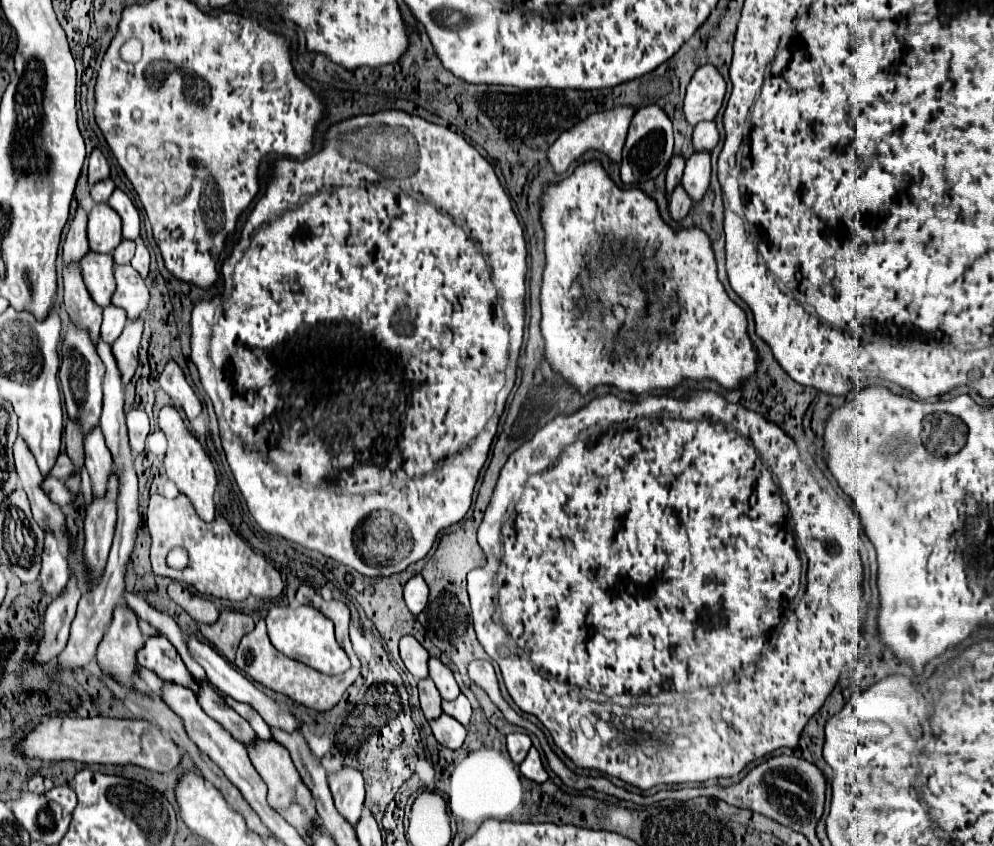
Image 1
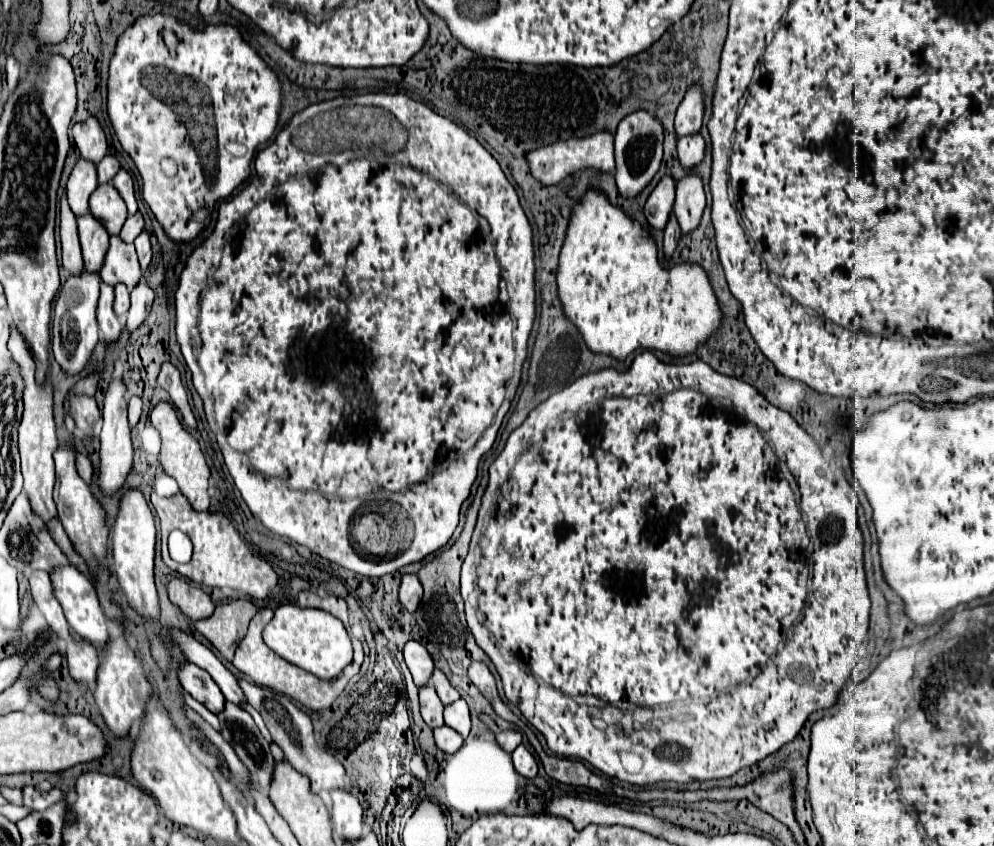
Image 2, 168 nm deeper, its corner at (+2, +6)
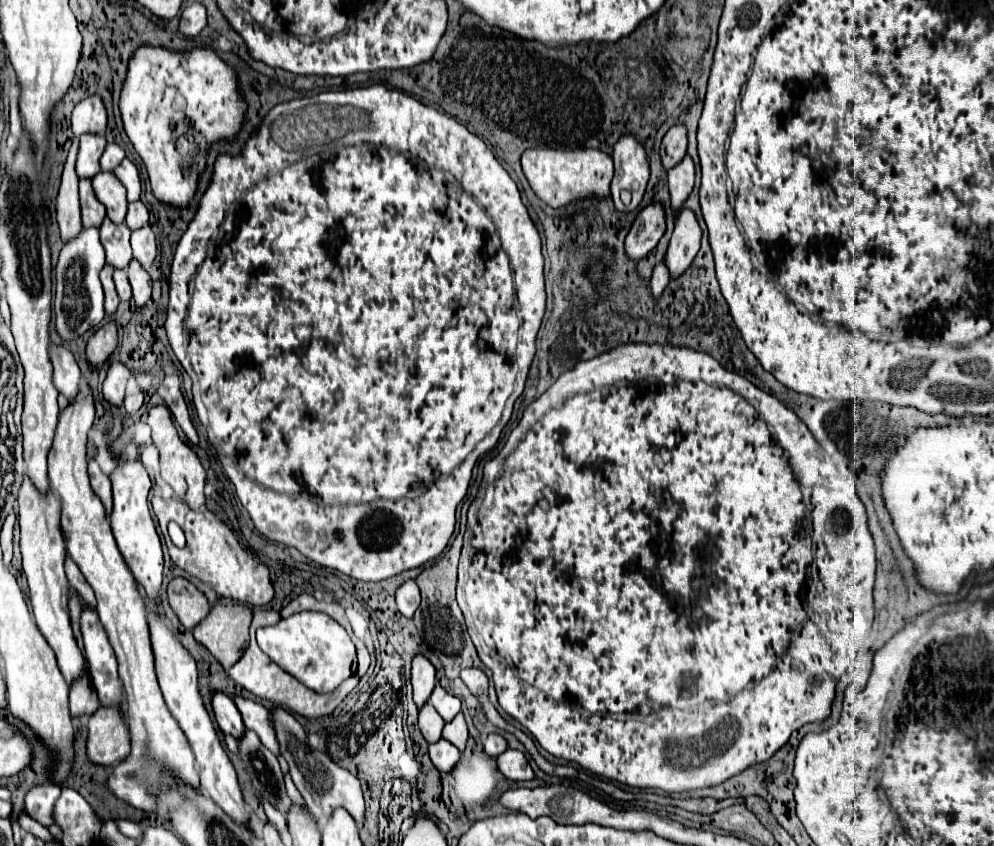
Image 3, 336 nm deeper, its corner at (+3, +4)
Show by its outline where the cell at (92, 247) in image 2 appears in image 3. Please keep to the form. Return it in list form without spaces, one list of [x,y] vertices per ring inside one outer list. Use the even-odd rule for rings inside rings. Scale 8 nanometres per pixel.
[[[81,178],[79,194],[81,194],[83,226],[97,226],[99,228],[99,222],[103,222],[103,218],[105,218],[105,206],[97,200],[89,178]]]

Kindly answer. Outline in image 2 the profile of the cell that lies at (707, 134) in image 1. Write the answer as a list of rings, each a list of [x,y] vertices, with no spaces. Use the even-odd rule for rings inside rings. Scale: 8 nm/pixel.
[[[700,132],[678,138],[678,158],[686,168],[694,168],[696,164],[700,164],[704,158],[704,150],[706,150],[706,142]]]

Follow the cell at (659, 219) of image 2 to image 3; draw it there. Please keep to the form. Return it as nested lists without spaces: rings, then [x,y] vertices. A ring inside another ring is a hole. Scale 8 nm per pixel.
[[[651,204],[647,208],[643,208],[627,238],[625,238],[625,254],[631,260],[641,260],[643,256],[647,256],[659,242],[659,238],[665,234],[665,212],[661,204]]]

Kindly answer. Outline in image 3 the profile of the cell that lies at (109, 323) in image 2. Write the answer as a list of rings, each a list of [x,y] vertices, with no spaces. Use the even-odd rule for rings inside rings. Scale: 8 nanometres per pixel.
[[[105,264],[101,270],[101,284],[105,290],[105,312],[107,314],[113,314],[117,310],[117,304],[119,304],[119,296],[115,292],[115,284],[113,284],[111,276],[113,276],[113,268],[109,264]]]

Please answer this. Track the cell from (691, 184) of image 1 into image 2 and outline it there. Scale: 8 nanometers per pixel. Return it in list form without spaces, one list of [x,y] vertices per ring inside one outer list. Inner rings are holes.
[[[688,172],[676,184],[676,202],[674,202],[674,214],[684,234],[692,232],[700,224],[704,206],[706,206],[706,194],[702,176],[696,172]]]

